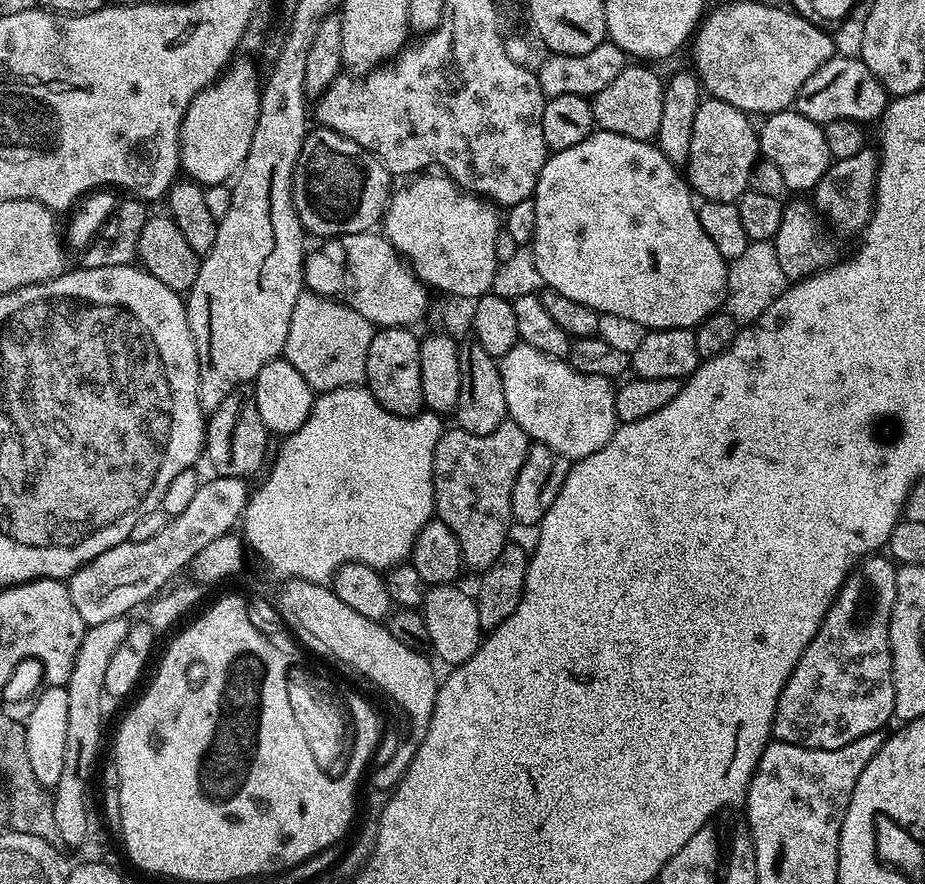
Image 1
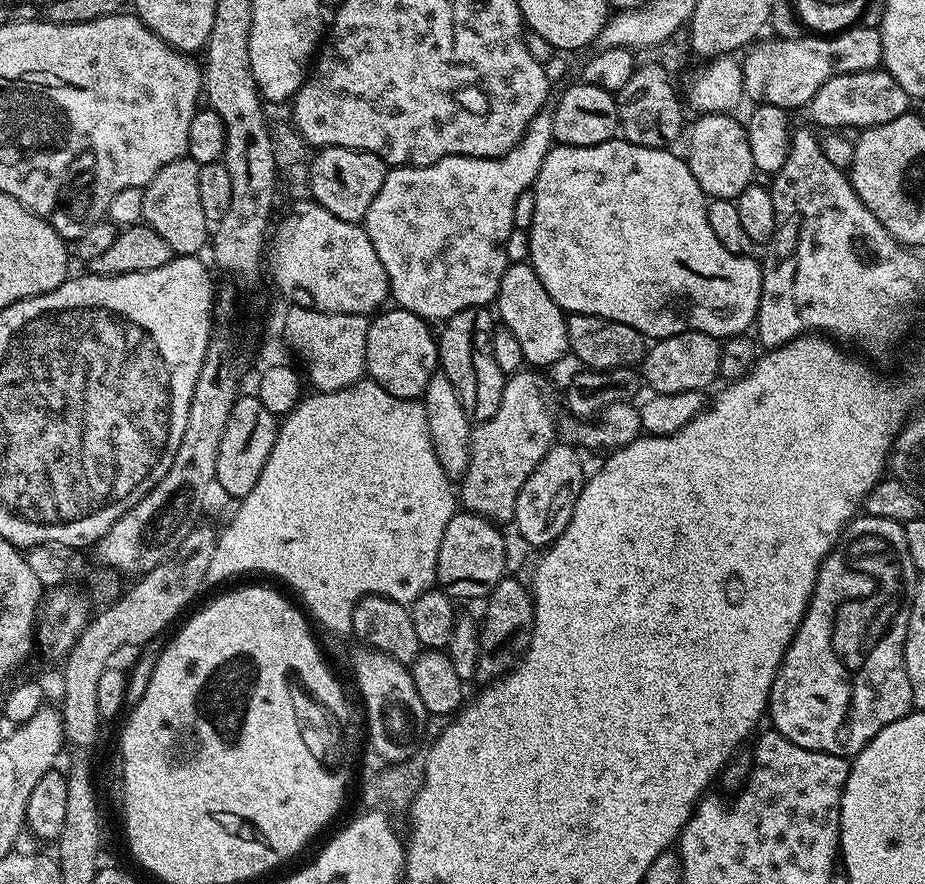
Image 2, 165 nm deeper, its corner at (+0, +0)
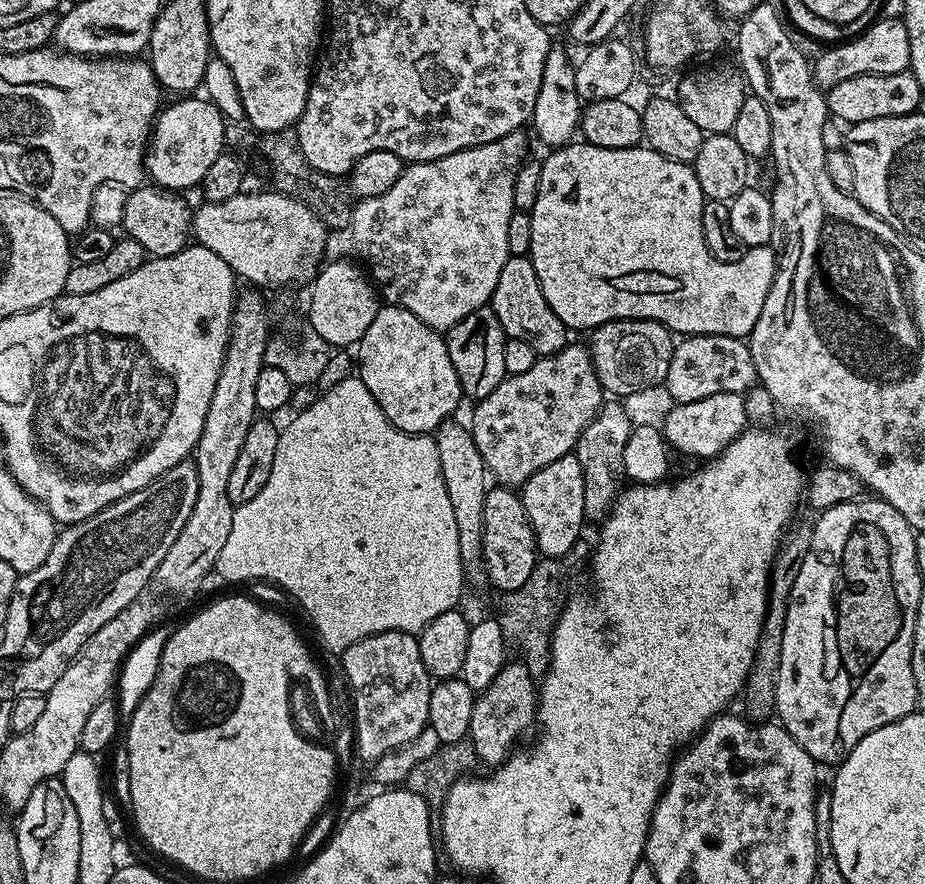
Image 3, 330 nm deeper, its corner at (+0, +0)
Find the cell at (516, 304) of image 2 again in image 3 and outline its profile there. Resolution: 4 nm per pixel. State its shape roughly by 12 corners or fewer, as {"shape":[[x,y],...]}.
{"shape":[[528,256],[508,257],[490,307],[537,357],[570,343]]}

